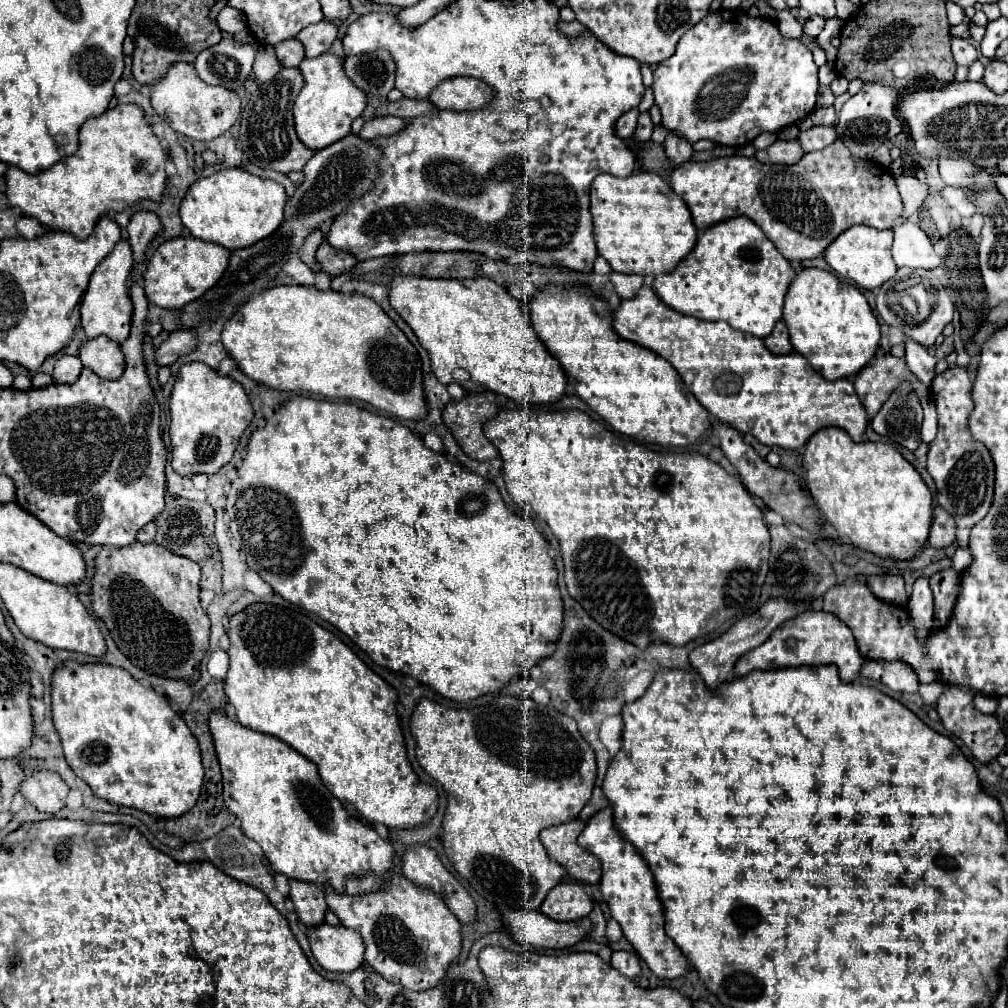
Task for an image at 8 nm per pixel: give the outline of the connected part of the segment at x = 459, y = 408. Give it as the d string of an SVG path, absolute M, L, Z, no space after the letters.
M467 394L459 402L451 402L443 410L443 422L463 448L463 452L473 460L493 460L499 456L497 448L485 438L483 426L493 416L497 416L497 394Z

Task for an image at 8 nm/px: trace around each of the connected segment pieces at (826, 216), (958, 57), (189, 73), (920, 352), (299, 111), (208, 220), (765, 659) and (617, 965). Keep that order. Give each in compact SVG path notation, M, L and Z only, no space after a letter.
M835 140L829 148L805 154L797 164L761 164L755 158L731 156L731 158L715 158L709 162L685 162L671 174L673 190L687 202L693 222L699 230L707 230L709 226L735 218L749 216L769 240L779 248L779 252L791 260L811 260L825 252L825 248L847 228L855 224L873 226L877 230L887 230L901 216L903 204L895 186L895 178L887 168L877 166L873 160L859 160L849 154L843 140Z
M951 38L953 42L953 58L959 66L971 66L979 54L977 54L977 48L973 46L971 40L965 40L965 38Z
M173 64L161 84L151 86L151 102L159 116L163 116L171 128L193 140L215 140L227 132L239 116L241 98L223 86L205 84L191 64Z
M907 340L905 342L905 350L907 350L907 356L905 356L905 362L909 366L909 370L913 372L913 376L923 382L927 388L931 388L933 380L935 380L935 364L937 364L937 358L927 350L927 348L921 348L921 344L913 342L913 340Z
M321 54L317 58L305 58L299 66L303 74L303 88L295 100L293 116L295 116L295 130L301 142L313 150L327 148L337 140L351 134L351 122L361 116L367 106L367 92L357 88L343 70L343 58L337 54Z
M231 168L201 178L189 188L189 196L181 202L181 220L195 238L239 250L275 234L281 228L285 204L287 194L281 184L249 174L243 168Z
M805 610L781 624L765 644L745 652L735 664L735 674L745 676L753 670L771 670L771 668L789 668L789 666L819 666L819 664L835 664L839 670L839 678L843 682L851 682L863 664L861 654L857 652L857 644L853 634L845 624L837 620L837 616L823 610Z
M625 950L613 952L611 966L613 966L615 970L619 970L619 972L621 972L623 976L627 976L627 978L635 978L635 976L641 972L639 956L633 954L633 952L625 952Z

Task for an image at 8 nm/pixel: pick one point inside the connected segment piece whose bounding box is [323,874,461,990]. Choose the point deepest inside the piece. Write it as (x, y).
(411, 937)

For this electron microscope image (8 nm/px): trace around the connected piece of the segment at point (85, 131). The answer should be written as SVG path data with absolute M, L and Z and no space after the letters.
M119 104L89 120L81 128L79 140L77 154L67 156L45 172L27 174L19 168L9 168L5 176L9 204L21 208L25 216L39 220L49 230L69 232L85 240L97 220L111 210L123 212L139 200L161 202L169 154L137 104Z

